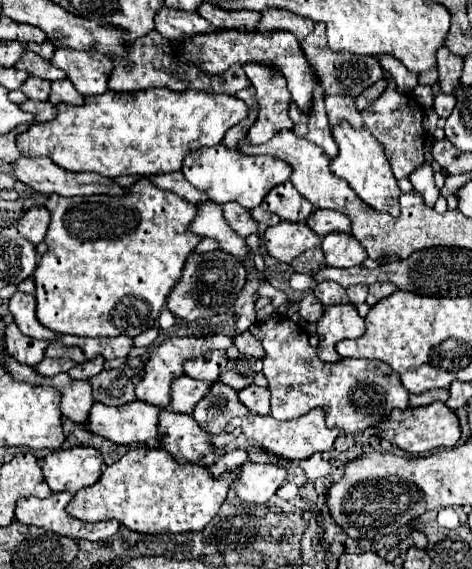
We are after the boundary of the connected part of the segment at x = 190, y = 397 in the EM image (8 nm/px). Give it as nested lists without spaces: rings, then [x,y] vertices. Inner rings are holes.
[[[179,376],[171,384],[171,404],[173,404],[173,412],[191,414],[193,408],[195,408],[195,404],[205,394],[209,394],[209,388],[211,388],[211,382],[193,380],[189,376]]]

